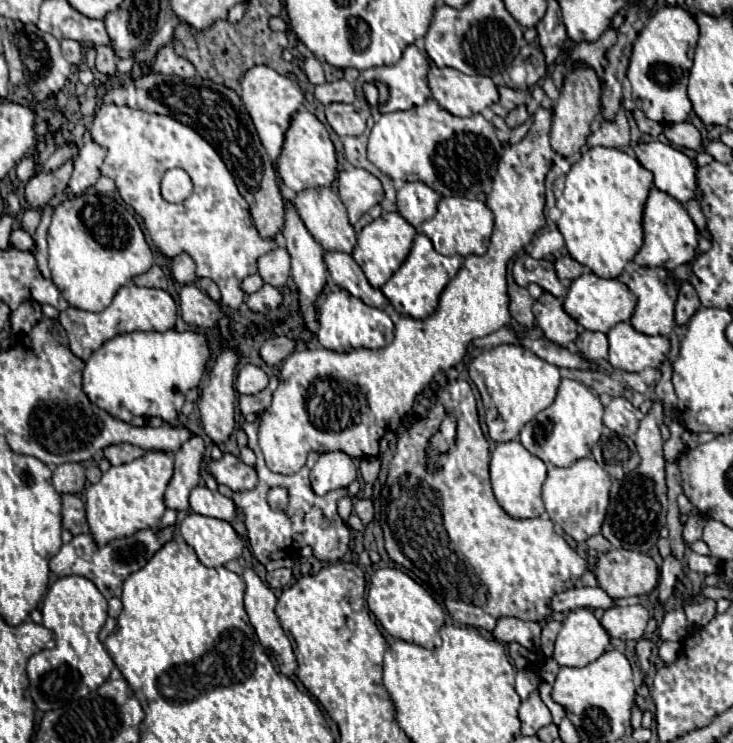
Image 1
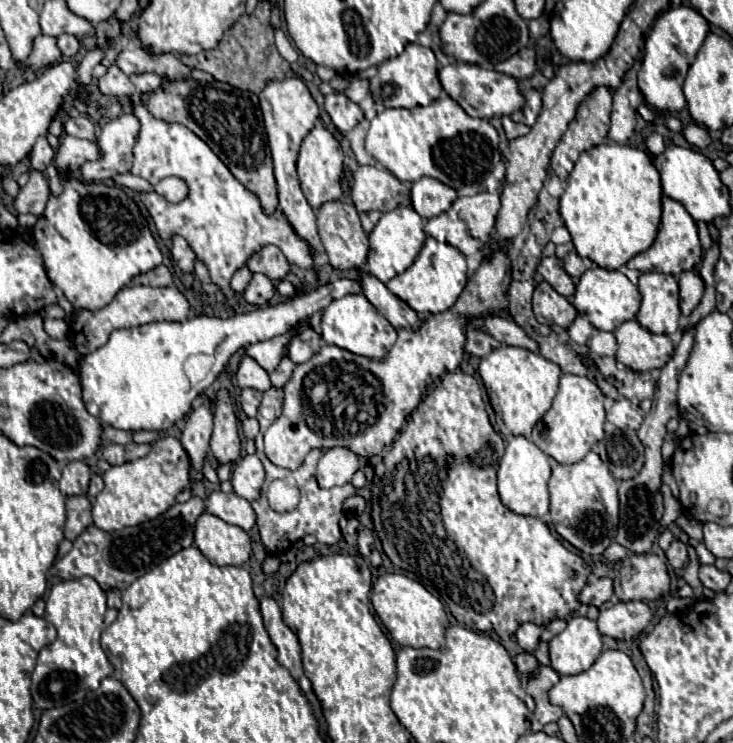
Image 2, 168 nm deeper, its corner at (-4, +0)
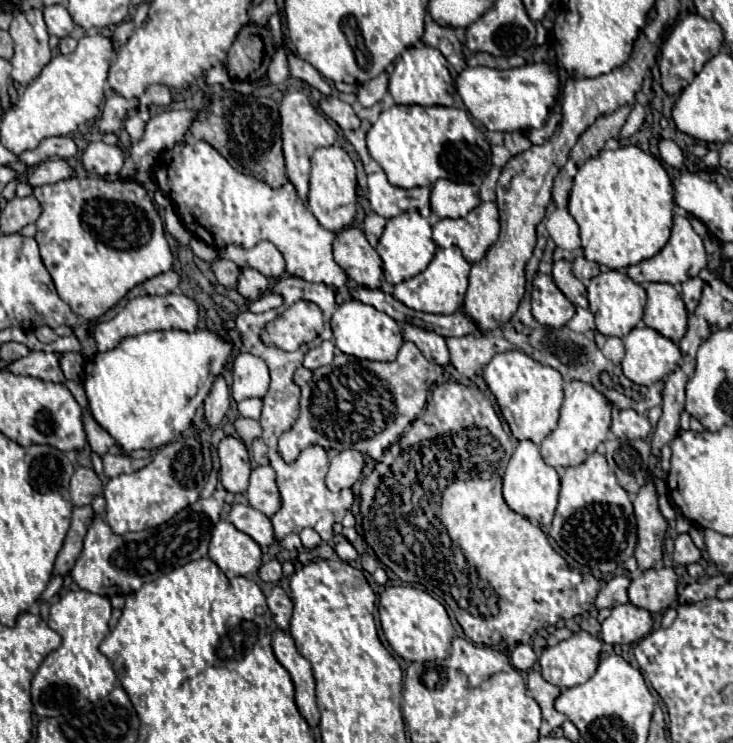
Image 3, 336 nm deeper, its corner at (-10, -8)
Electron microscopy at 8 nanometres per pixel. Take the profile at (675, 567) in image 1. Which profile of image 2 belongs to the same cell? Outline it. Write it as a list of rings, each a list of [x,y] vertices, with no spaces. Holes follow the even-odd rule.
[[[673,540],[671,546],[669,546],[669,550],[665,552],[665,556],[667,556],[669,564],[671,564],[675,570],[679,570],[679,568],[683,568],[685,562],[687,562],[687,546],[685,546],[681,540]]]

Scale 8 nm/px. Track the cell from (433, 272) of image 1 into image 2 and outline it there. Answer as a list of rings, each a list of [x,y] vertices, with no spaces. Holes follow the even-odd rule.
[[[429,236],[417,260],[403,274],[391,278],[387,282],[387,288],[419,314],[421,312],[439,314],[439,312],[451,310],[467,284],[466,258],[467,256],[463,256],[455,246],[447,242],[437,242],[435,238]]]

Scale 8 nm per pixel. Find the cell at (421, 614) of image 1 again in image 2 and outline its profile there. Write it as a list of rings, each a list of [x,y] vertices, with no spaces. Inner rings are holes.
[[[403,574],[379,576],[379,580],[373,584],[373,590],[371,590],[371,604],[377,616],[381,618],[383,626],[387,628],[387,632],[399,646],[437,650],[445,642],[445,628],[449,624],[445,608],[419,582]]]

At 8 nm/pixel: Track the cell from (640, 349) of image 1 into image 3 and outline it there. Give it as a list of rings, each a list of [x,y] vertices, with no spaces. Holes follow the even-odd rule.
[[[647,326],[633,328],[623,338],[623,344],[627,350],[623,358],[623,374],[635,384],[651,386],[679,366],[679,348]]]

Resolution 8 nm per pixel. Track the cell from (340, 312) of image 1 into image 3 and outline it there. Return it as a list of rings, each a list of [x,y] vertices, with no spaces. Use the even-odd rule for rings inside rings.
[[[349,300],[335,310],[335,314],[331,318],[331,330],[333,330],[335,346],[341,352],[355,356],[355,358],[365,358],[365,360],[381,360],[381,362],[395,360],[395,356],[403,344],[401,326],[393,318],[389,318],[385,312],[379,312],[379,310],[371,308],[369,304],[363,304],[357,300]]]

